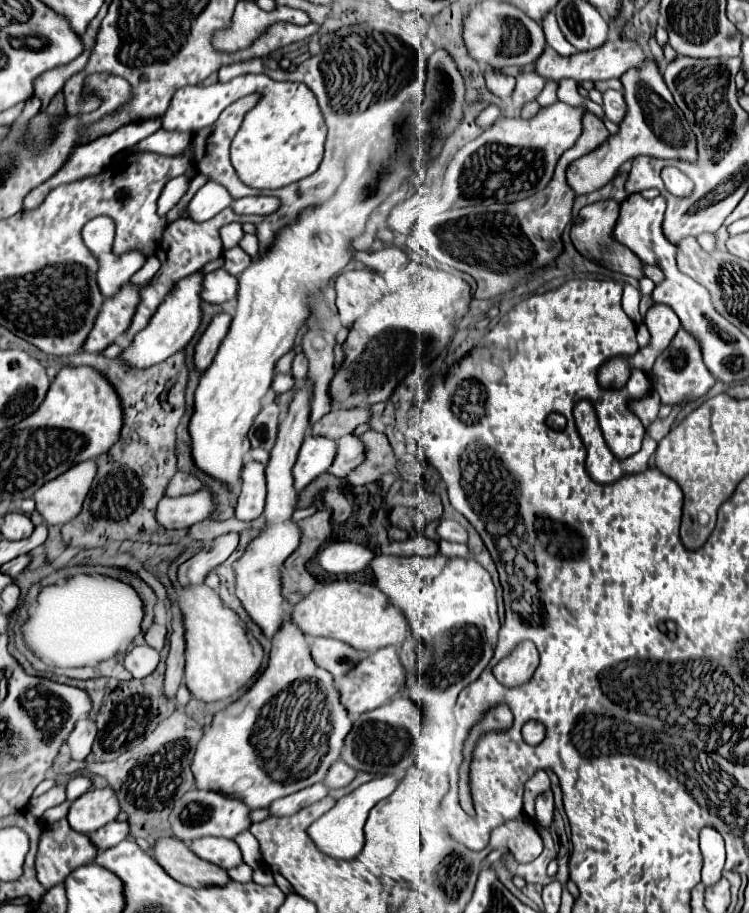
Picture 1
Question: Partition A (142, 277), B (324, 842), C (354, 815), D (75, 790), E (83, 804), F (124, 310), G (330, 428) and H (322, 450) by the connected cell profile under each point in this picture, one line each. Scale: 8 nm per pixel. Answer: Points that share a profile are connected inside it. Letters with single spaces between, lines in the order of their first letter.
A
B C
D
E
F
G
H

